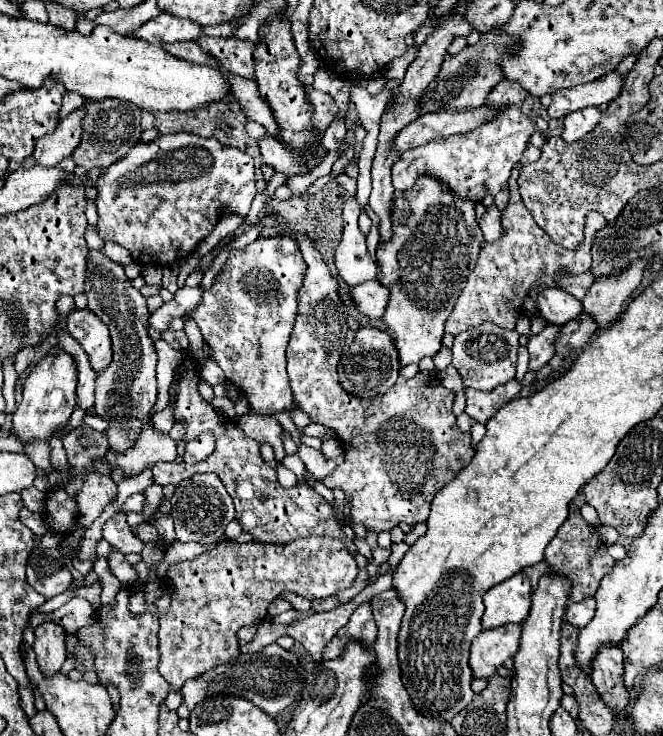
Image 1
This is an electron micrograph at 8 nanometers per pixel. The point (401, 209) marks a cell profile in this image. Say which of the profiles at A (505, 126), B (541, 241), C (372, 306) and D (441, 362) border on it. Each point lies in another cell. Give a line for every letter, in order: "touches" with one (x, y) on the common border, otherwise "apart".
A: touches (440, 184)
B: touches (463, 288)
C: touches (389, 295)
D: touches (436, 352)

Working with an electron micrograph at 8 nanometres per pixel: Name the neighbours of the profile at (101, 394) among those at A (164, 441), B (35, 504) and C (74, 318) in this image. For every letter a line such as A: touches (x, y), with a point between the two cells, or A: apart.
A: touches (133, 442)
B: apart
C: touches (109, 336)

